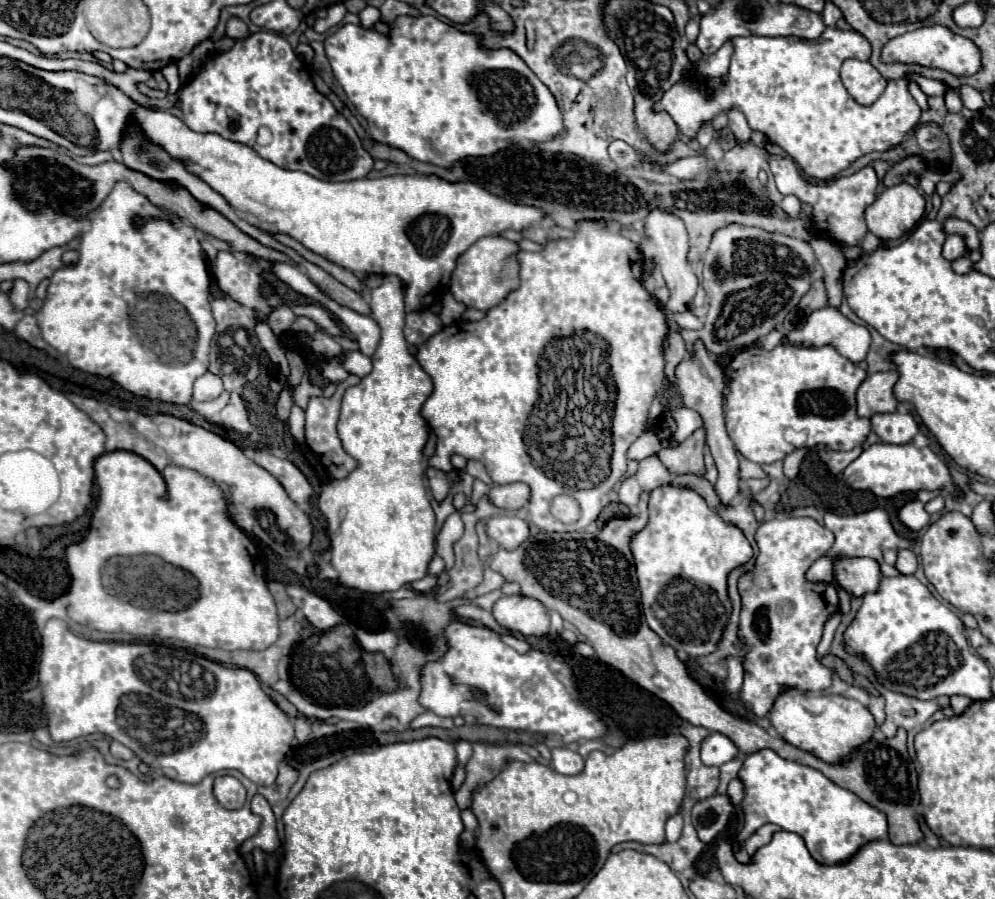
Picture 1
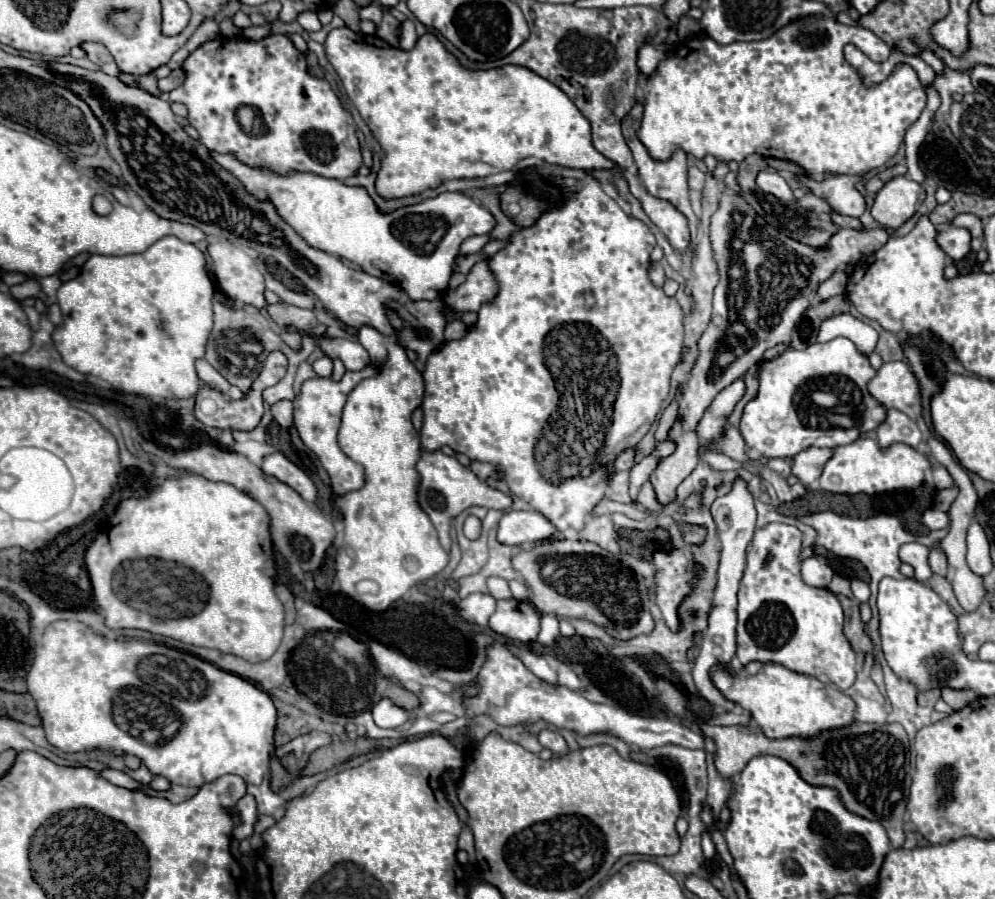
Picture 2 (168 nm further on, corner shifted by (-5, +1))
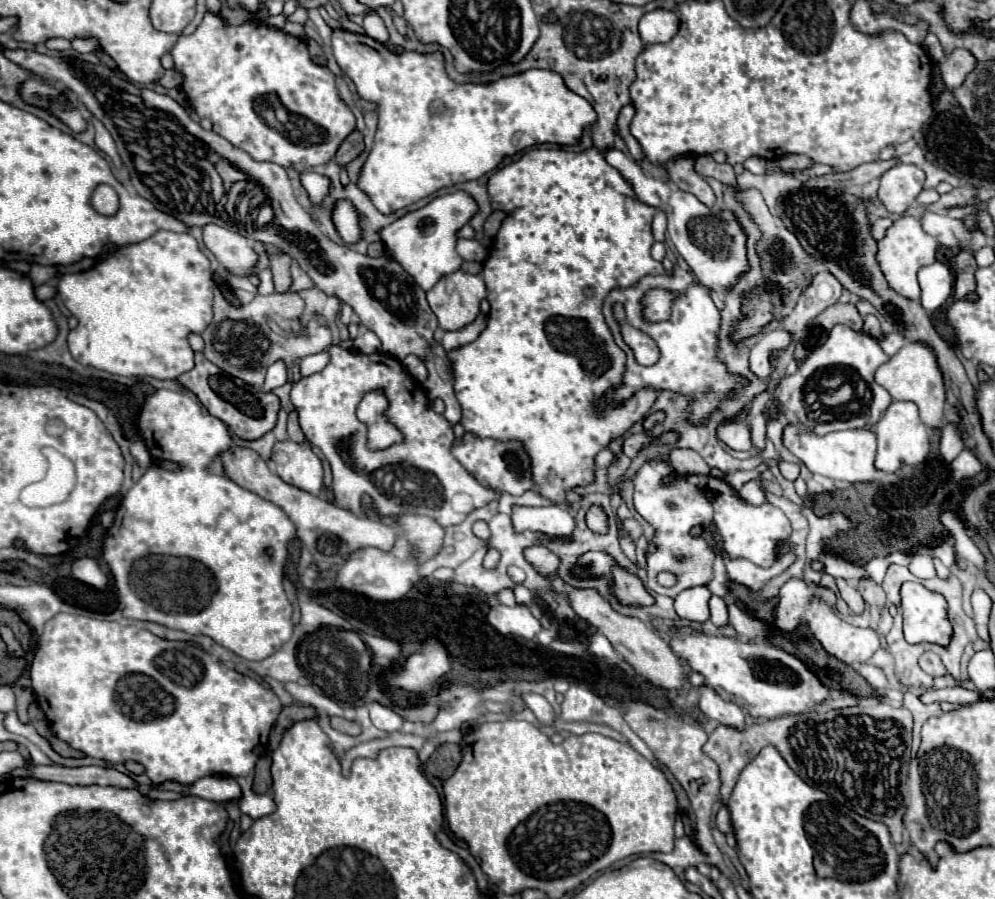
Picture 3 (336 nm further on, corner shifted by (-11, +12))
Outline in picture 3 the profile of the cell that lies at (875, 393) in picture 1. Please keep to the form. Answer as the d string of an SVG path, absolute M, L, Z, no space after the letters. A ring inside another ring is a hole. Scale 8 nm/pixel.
M907 343L875 373L875 381L885 387L895 401L913 401L919 407L919 415L927 427L941 427L945 409L945 385L939 371L937 355L927 343Z

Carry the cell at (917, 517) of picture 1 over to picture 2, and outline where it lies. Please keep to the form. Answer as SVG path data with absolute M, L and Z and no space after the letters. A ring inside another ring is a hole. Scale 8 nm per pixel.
M925 510L925 514L921 516L921 522L929 528L929 530L939 530L939 528L945 528L949 524L949 516L945 512L939 512L939 510Z

